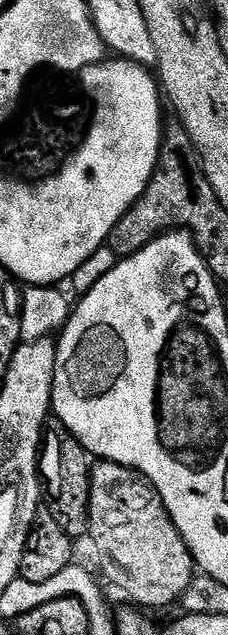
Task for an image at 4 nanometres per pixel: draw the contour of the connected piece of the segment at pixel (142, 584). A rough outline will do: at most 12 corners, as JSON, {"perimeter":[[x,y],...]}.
{"perimeter":[[97,460],[90,541],[112,577],[160,609],[192,553],[147,477]]}

